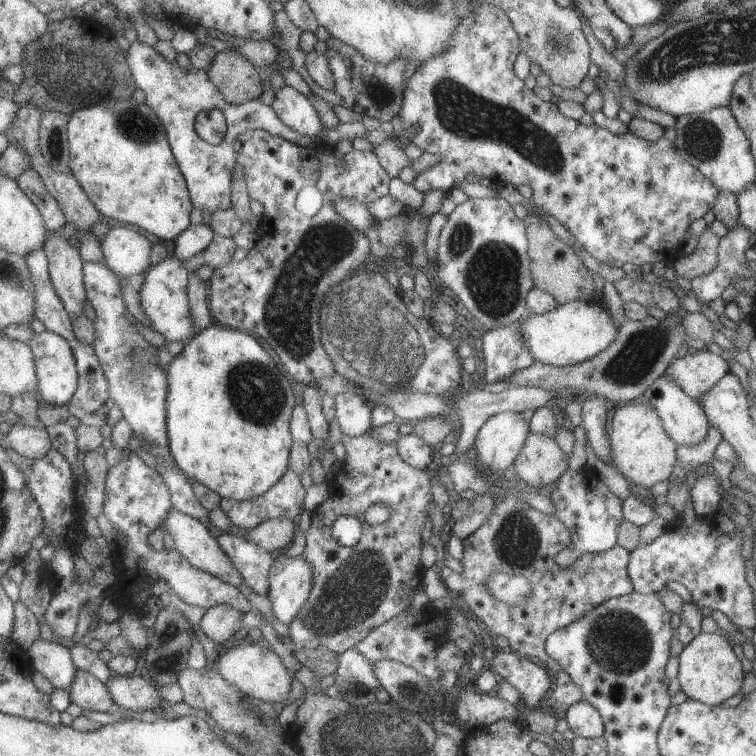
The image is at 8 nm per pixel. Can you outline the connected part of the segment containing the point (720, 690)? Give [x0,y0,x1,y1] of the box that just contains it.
[677,633,744,706]

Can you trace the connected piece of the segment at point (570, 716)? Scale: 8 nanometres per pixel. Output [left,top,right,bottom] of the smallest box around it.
[565,701,604,739]

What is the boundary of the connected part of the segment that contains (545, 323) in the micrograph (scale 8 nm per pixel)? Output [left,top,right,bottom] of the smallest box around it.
[521,297,617,367]

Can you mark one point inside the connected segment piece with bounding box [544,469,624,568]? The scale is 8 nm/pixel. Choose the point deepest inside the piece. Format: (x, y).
(592, 513)

